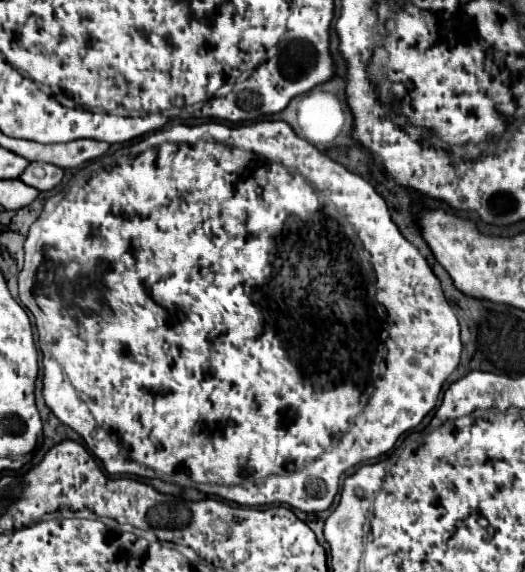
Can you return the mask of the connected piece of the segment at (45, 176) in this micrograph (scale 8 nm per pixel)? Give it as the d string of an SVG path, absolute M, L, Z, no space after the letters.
M31 163L31 165L23 171L21 179L23 179L27 185L33 185L33 187L39 189L39 191L49 191L49 189L53 189L55 185L61 183L63 175L65 175L63 169L53 167L53 165L49 165L49 163Z

